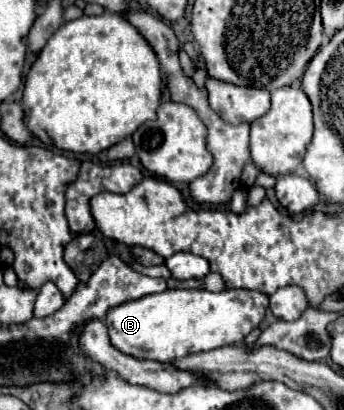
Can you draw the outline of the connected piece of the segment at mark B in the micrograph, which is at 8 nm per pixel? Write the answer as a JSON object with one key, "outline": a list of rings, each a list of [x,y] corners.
{"outline":[[[167,289],[111,307],[105,315],[105,325],[111,345],[121,353],[165,363],[241,343],[241,339],[261,323],[267,305],[269,297],[251,289],[225,289],[221,293],[205,289]]]}

